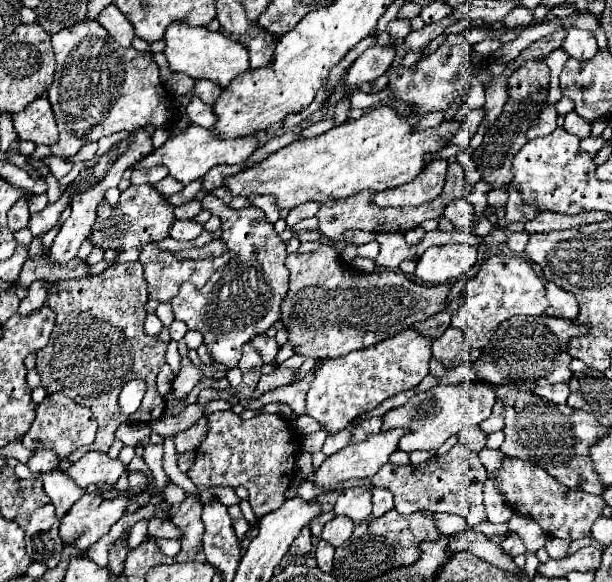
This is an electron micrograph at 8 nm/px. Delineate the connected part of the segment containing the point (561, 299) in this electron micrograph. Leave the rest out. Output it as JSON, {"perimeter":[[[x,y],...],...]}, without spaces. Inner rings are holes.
{"perimeter":[[[547,283],[547,301],[549,301],[549,309],[545,311],[547,317],[575,319],[579,313],[579,305],[577,305],[575,295],[559,289],[555,283]]]}

